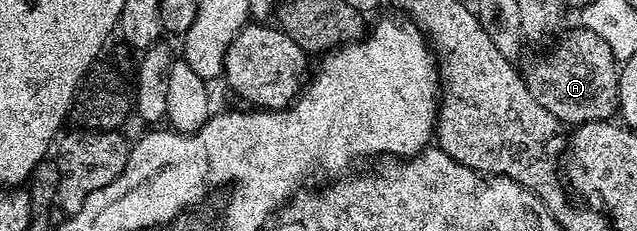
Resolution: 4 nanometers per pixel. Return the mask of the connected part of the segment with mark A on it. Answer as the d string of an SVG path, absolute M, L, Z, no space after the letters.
M576 27L560 38L561 46L545 53L529 70L524 70L525 85L566 126L576 127L592 121L610 120L618 112L616 55L595 35L595 31Z

